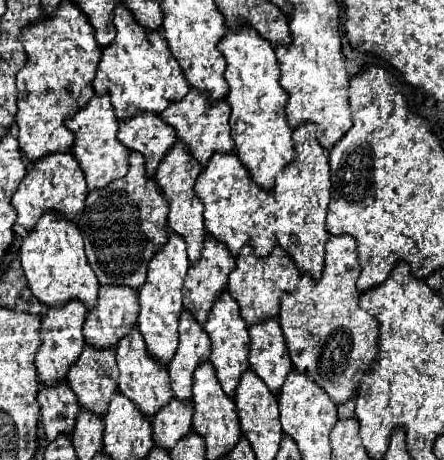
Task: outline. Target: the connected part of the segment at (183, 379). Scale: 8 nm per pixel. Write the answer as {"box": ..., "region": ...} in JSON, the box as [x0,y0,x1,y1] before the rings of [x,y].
{"box":[168,310,210,400],"region":[[[182,310],[178,332],[180,344],[174,358],[168,362],[168,372],[174,396],[180,400],[190,400],[192,372],[196,370],[200,360],[206,360],[210,356],[210,338],[200,326],[200,322],[194,320],[190,310]]]}

